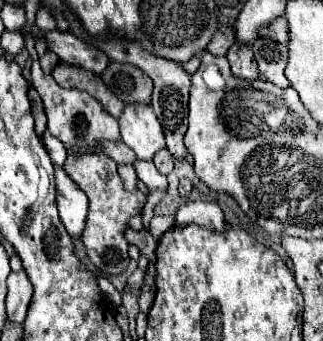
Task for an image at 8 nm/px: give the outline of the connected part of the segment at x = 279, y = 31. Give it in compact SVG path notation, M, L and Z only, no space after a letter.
M282 17L274 19L270 25L260 27L260 35L270 37L270 39L274 39L278 43L286 43L286 21Z

